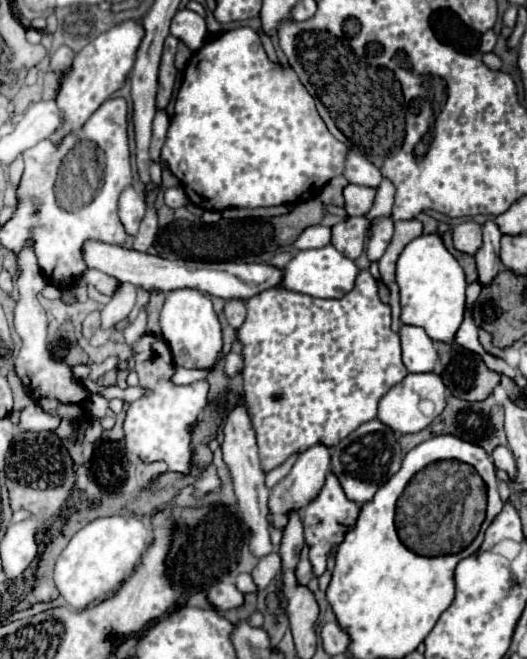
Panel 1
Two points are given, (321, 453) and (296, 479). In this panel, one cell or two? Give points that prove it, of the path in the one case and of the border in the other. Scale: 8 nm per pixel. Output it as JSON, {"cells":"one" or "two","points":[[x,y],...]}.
{"cells":"one","points":[[311,469]]}

